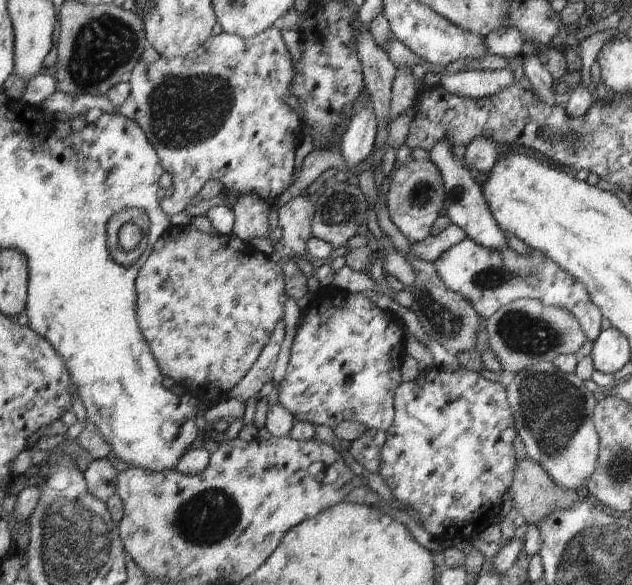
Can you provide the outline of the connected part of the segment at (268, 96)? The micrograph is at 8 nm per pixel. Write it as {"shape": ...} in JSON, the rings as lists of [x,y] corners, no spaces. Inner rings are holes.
{"shape":[[[277,26],[271,27],[269,30],[265,30],[257,36],[253,36],[251,39],[243,39],[237,35],[230,33],[221,33],[218,36],[211,36],[207,38],[207,41],[203,46],[199,46],[195,52],[189,52],[187,56],[183,58],[165,58],[161,56],[159,60],[151,63],[146,63],[141,56],[141,60],[137,62],[137,66],[131,70],[129,75],[128,84],[130,86],[129,98],[123,102],[122,106],[113,106],[111,101],[107,98],[107,95],[87,95],[87,94],[63,94],[63,92],[56,91],[47,98],[43,100],[41,104],[35,106],[44,114],[62,112],[70,115],[85,115],[86,112],[92,108],[99,108],[106,114],[121,114],[130,120],[133,120],[145,134],[147,141],[151,144],[153,150],[158,156],[158,161],[162,166],[164,172],[168,172],[173,177],[173,194],[170,198],[161,198],[159,200],[159,208],[167,214],[170,218],[174,214],[182,213],[186,210],[186,207],[191,202],[191,198],[197,195],[203,185],[208,180],[215,180],[223,186],[223,190],[233,190],[239,195],[243,194],[257,194],[261,200],[267,202],[272,206],[279,196],[285,192],[289,187],[294,184],[291,180],[291,174],[294,172],[295,164],[295,153],[298,147],[302,144],[304,140],[304,126],[299,120],[299,116],[285,103],[284,98],[291,95],[291,82],[293,82],[293,76],[295,76],[295,66],[293,66],[294,61],[291,58],[290,52],[287,49],[287,44],[281,36],[281,32]]]}

